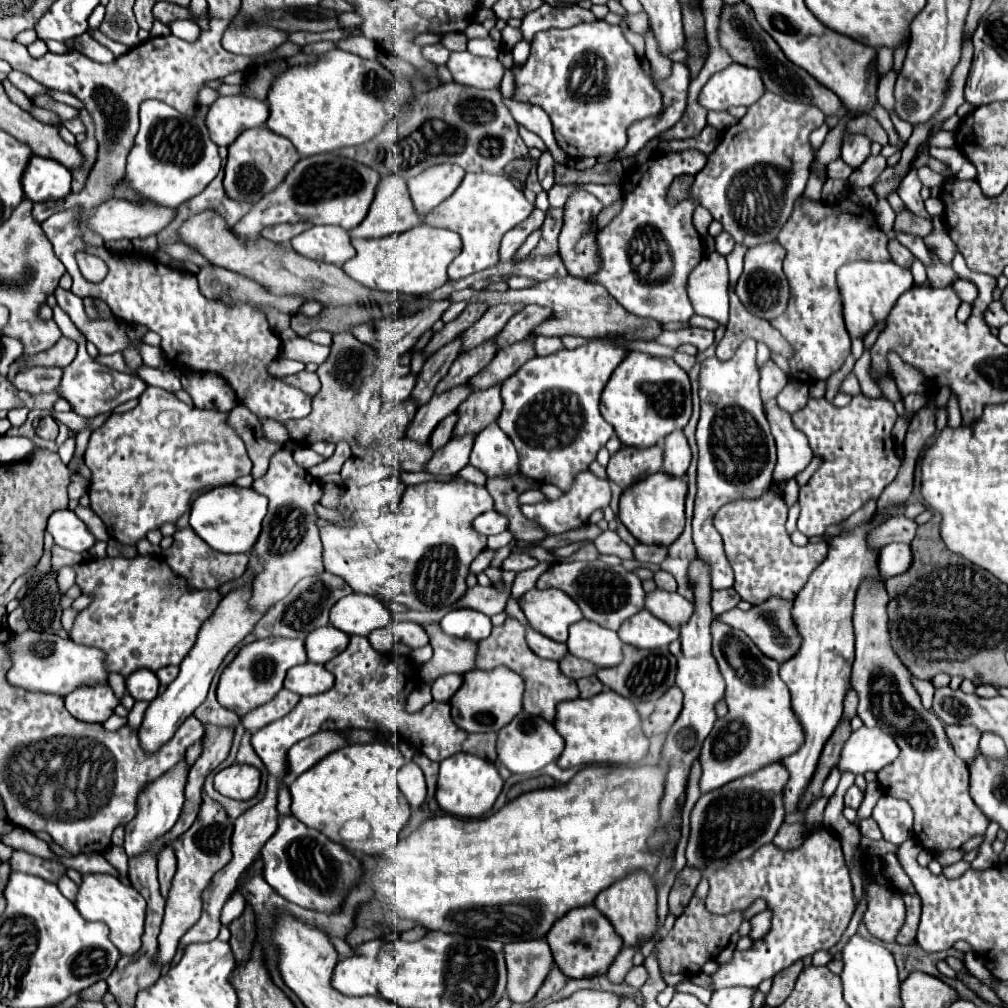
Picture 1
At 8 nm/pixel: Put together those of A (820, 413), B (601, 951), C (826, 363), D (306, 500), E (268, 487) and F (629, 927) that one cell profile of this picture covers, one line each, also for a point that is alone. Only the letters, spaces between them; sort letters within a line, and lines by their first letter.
A
B
C
D E
F

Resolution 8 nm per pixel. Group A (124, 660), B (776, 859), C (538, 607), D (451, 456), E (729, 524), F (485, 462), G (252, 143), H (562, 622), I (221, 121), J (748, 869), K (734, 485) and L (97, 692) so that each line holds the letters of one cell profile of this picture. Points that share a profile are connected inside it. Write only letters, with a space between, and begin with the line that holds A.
A
B J
C H
D
E
F
G
I
K
L

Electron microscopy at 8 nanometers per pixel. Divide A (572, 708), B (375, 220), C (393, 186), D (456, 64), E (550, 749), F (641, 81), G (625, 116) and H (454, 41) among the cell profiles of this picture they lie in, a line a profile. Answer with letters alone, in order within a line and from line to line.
A
B C
D
E
F G
H

